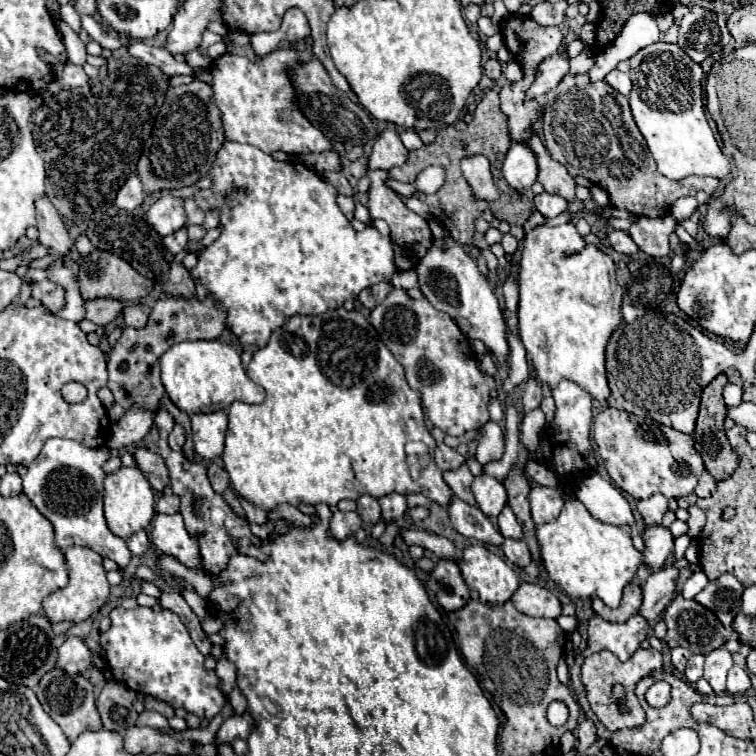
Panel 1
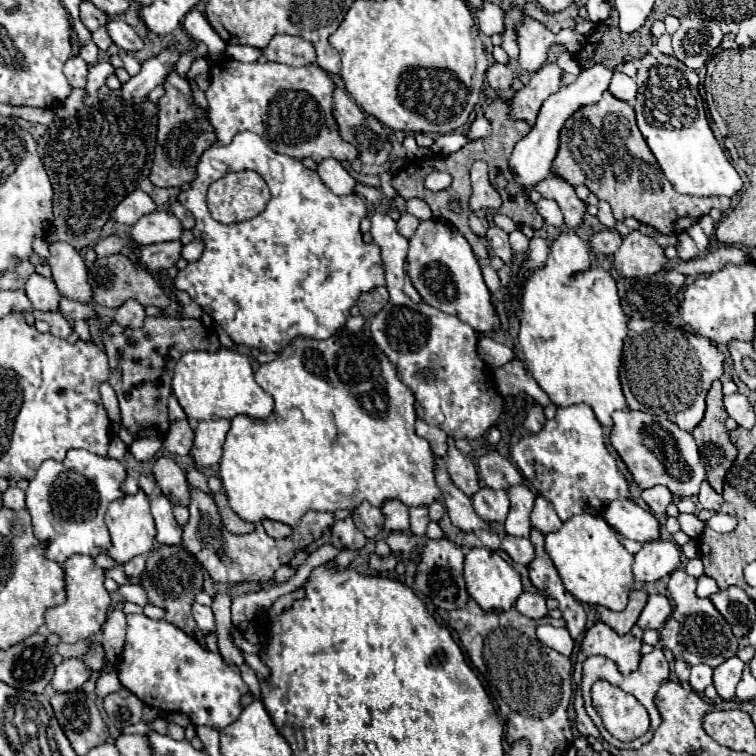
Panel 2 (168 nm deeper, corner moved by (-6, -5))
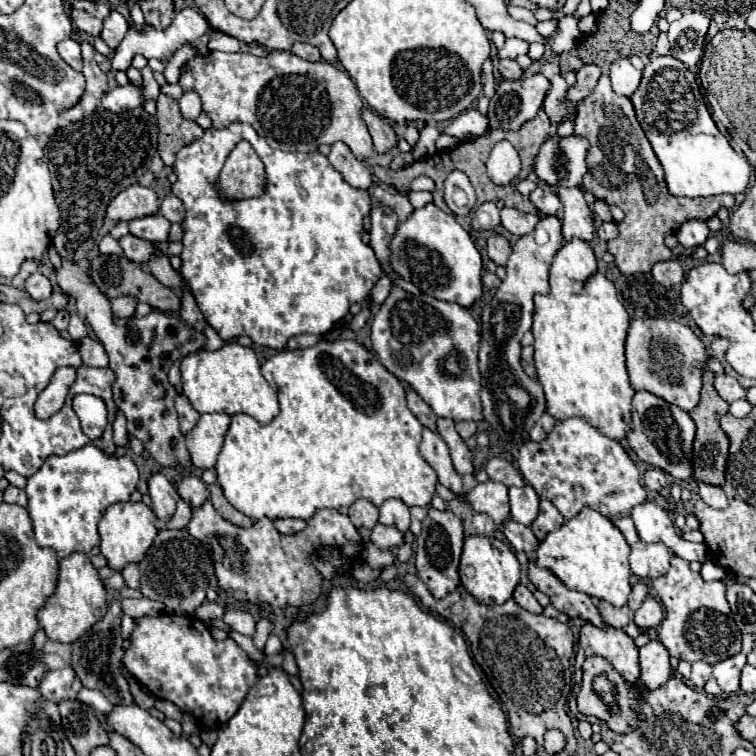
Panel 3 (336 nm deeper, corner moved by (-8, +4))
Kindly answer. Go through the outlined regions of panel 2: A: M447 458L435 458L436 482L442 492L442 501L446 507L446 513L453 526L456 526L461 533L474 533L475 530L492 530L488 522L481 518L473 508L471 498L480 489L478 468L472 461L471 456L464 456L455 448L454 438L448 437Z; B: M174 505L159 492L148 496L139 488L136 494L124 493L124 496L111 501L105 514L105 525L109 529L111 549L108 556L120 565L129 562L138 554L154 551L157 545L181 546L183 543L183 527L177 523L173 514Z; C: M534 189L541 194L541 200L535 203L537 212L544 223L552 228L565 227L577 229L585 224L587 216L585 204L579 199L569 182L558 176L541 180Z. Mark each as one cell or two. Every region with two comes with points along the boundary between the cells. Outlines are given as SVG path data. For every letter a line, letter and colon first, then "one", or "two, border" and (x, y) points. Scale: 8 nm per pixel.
A: two, border (444, 459), (443, 461), (450, 480), (470, 498)
B: two, border (151, 496), (149, 505), (155, 527), (155, 542), (157, 544)
C: two, border (542, 197), (550, 198), (556, 203), (563, 215), (565, 226)

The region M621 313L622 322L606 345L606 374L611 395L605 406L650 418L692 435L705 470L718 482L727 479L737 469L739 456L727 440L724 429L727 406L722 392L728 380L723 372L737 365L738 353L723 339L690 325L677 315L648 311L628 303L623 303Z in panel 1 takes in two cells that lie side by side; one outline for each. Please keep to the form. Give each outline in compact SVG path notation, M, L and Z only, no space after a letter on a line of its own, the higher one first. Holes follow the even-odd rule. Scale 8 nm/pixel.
M628 303L622 306L622 322L606 345L606 374L611 395L605 406L668 425L688 435L694 433L703 389L729 367L737 365L738 353L718 338L690 325L677 315L648 311Z
M721 373L703 389L696 425L694 433L692 433L694 447L703 459L705 470L718 482L731 476L739 464L739 456L737 456L736 451L731 447L730 440L727 440L726 430L724 429L727 406L724 403L722 392L726 383L728 383L727 377L724 373Z

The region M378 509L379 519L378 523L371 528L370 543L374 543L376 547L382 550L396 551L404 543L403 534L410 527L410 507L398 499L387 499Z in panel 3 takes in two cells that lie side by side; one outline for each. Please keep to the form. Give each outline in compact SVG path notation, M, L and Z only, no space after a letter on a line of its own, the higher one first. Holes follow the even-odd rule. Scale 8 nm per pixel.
M387 499L379 509L378 523L396 527L400 533L405 533L410 527L410 507L398 499Z
M377 523L371 528L370 543L382 550L396 551L404 543L403 534L396 527Z

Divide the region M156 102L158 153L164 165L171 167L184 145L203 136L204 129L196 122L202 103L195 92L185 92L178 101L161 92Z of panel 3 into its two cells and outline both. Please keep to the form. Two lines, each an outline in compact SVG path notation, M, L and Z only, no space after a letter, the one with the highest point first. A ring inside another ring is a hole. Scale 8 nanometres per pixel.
M161 92L156 102L154 118L158 128L158 153L164 165L171 167L175 164L178 151L201 138L204 129L196 121L183 119L176 99Z
M185 92L178 100L178 104L183 119L187 119L188 121L196 121L202 113L202 103L198 93Z

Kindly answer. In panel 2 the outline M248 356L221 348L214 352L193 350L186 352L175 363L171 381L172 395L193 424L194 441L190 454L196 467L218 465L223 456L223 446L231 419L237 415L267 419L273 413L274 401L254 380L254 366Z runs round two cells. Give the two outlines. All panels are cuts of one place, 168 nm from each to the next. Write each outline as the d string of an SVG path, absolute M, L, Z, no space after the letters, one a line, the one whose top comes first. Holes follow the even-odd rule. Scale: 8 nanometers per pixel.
M221 348L214 352L193 350L175 363L171 381L172 395L191 424L206 420L233 419L237 415L267 419L273 413L274 401L254 380L254 366L248 356Z
M229 419L206 420L194 424L194 441L190 454L196 467L218 465L230 427Z

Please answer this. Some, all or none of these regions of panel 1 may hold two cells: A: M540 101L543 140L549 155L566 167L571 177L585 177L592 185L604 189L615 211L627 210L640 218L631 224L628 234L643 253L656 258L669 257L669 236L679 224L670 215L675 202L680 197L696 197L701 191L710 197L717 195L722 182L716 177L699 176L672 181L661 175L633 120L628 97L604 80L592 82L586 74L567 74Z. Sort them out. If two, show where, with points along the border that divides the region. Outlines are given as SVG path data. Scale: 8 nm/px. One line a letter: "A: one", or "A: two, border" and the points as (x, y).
A: two, border (669, 214), (667, 213), (660, 217), (642, 216), (640, 218)

